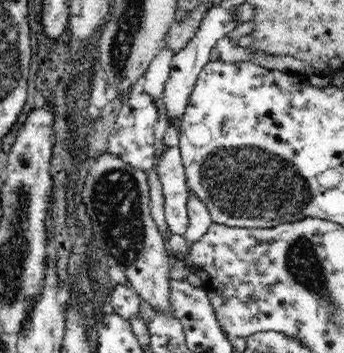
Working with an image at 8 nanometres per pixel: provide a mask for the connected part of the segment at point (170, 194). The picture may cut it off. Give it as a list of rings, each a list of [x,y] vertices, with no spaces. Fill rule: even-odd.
[[[164,145],[156,162],[162,183],[167,227],[177,235],[185,235],[189,218],[187,212],[187,182],[179,147]]]

